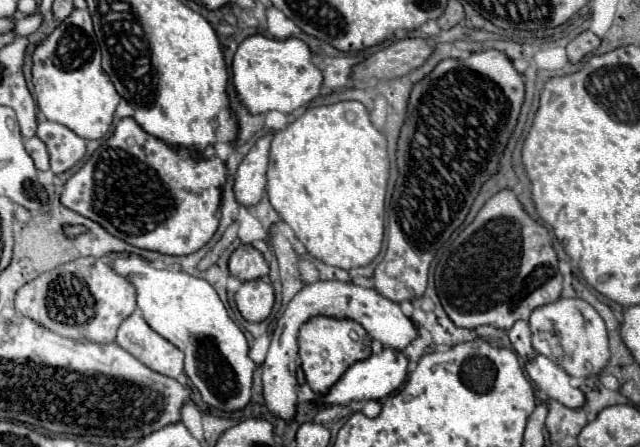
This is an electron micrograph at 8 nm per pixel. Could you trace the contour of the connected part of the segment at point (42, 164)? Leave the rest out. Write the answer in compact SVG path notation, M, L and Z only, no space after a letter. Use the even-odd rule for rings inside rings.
M31 137L25 141L27 153L31 155L31 159L35 161L35 167L39 171L47 171L49 169L49 155L47 155L47 147L39 137Z

